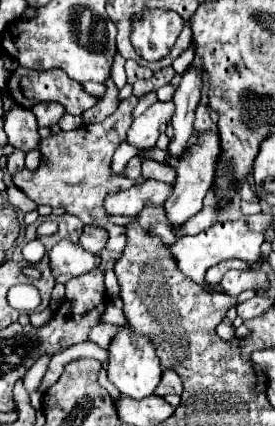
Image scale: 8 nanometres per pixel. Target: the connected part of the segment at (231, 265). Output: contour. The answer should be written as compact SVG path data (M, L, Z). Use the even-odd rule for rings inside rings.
M223 261L223 265L215 265L211 267L207 273L205 273L205 281L211 283L211 285L219 285L223 275L229 271L229 269L249 269L247 263L243 261Z

